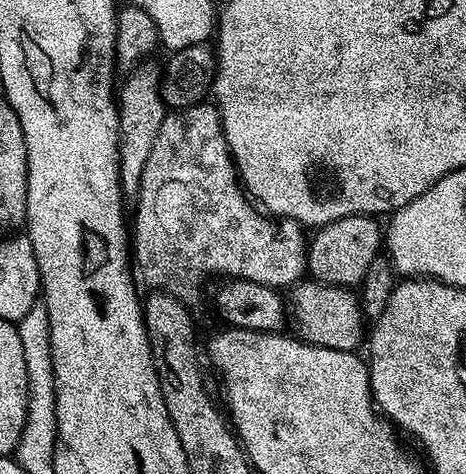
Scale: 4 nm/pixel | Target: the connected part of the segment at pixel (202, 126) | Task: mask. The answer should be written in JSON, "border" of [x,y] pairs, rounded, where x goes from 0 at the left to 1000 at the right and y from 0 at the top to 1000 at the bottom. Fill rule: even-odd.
{"border":[[[457,217],[358,234],[352,266],[335,283],[335,308],[326,308],[326,325],[309,350],[292,428],[296,441],[283,447],[283,549],[294,580],[303,589],[307,582],[324,610],[361,616],[399,637],[440,582],[539,591],[614,612],[659,580],[659,492],[648,492],[655,487],[629,468],[599,470],[605,475],[594,481],[588,475],[594,470],[532,420],[476,281],[476,251]]]}

